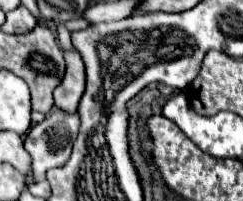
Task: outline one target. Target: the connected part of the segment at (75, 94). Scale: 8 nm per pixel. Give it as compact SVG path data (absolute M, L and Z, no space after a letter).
M73 47L65 51L67 71L61 85L55 89L55 105L67 113L75 113L85 91L85 65L79 51Z

